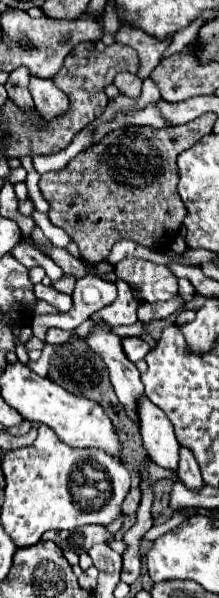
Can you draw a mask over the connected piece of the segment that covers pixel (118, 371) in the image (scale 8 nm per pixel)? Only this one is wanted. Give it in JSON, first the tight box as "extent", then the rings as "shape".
{"extent":[84,322,144,420],"shape":[[[94,322],[92,332],[84,338],[90,350],[94,350],[98,356],[102,356],[108,372],[110,372],[110,382],[114,386],[114,392],[118,400],[124,404],[128,410],[128,416],[138,420],[136,416],[136,400],[144,392],[144,386],[140,382],[140,372],[134,362],[122,354],[122,344],[120,336],[116,336],[110,326],[104,322]]]}

